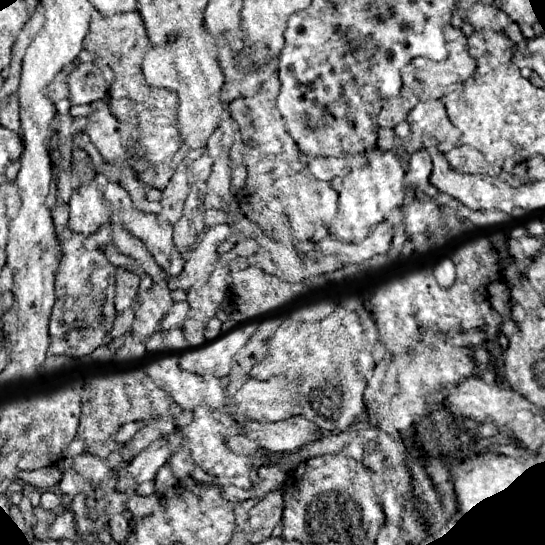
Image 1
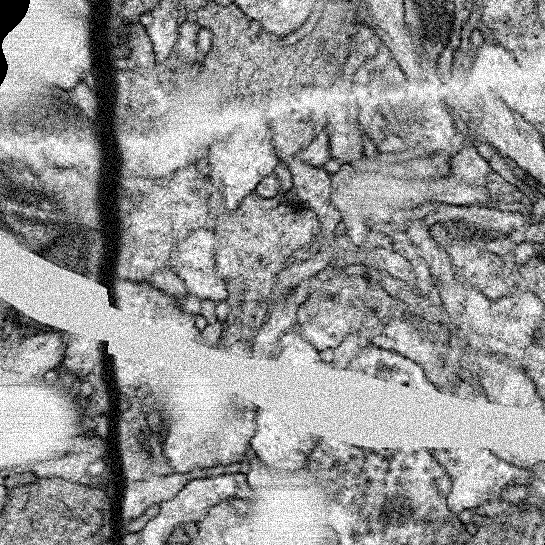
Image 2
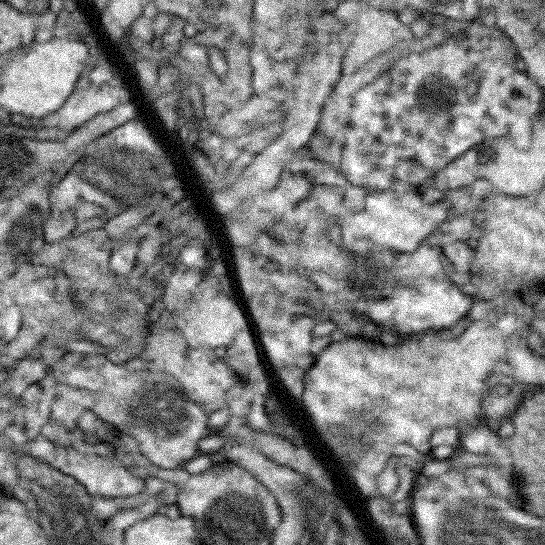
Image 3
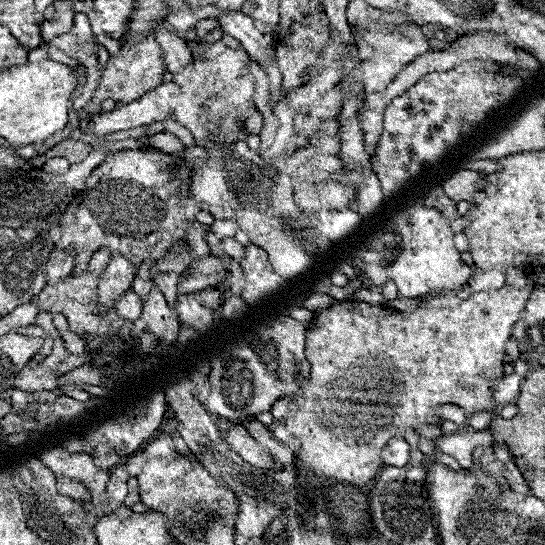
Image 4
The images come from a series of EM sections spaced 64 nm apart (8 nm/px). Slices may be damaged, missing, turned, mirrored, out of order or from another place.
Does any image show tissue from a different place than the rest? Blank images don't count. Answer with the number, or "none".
none

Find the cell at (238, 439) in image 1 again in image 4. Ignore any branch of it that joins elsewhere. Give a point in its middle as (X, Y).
(201, 384)

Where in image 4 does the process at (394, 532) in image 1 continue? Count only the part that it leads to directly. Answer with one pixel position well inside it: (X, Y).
(253, 519)

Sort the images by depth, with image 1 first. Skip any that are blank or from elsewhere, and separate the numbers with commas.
1, 2, 3, 4

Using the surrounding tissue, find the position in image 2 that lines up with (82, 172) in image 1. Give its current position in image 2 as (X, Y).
(501, 188)

